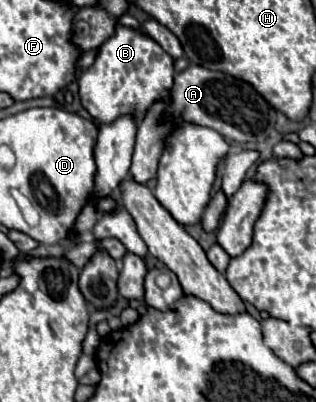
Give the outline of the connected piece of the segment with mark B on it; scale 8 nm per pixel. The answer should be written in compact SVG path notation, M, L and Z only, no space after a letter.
M117 26L115 34L99 48L93 66L77 80L81 106L101 124L111 124L123 114L135 114L135 120L143 120L155 100L169 100L173 76L173 58L155 40L133 28Z

